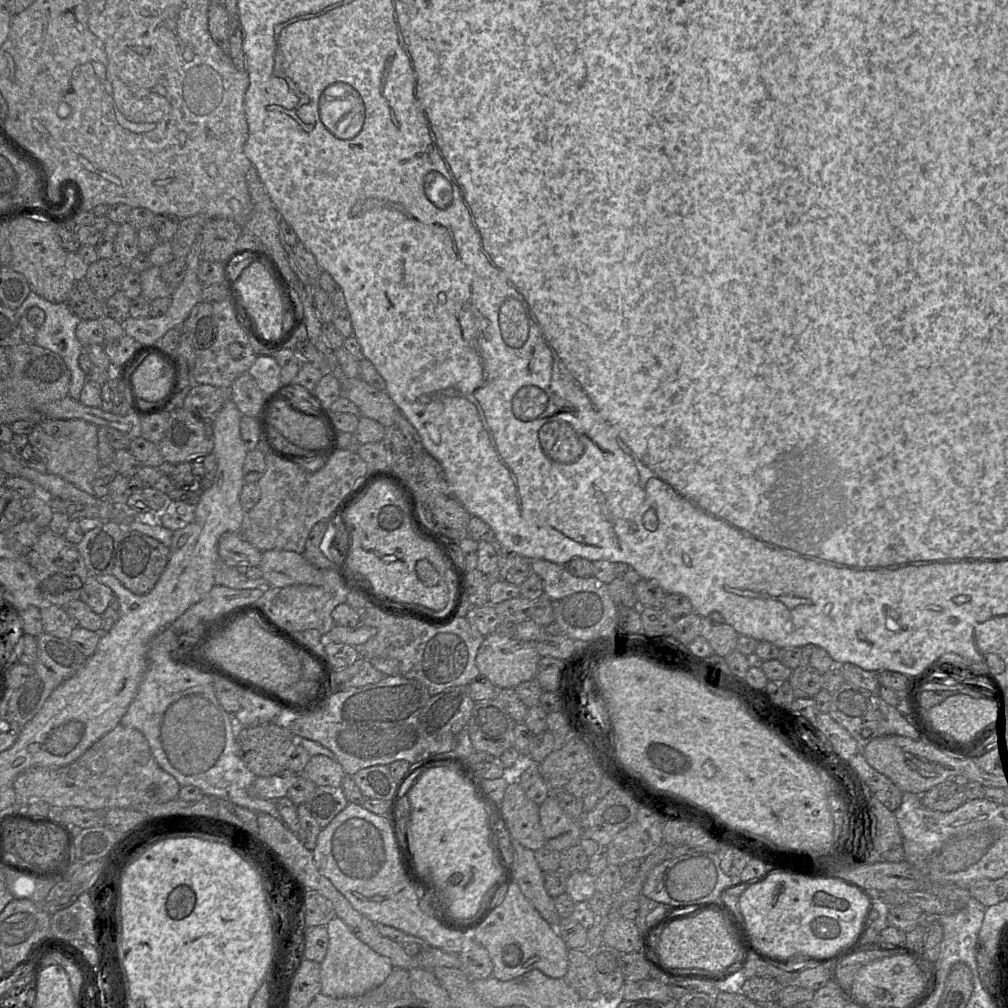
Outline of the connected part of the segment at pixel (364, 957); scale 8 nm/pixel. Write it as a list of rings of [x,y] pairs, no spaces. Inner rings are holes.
[[[334,917],[326,926],[329,944],[320,963],[321,993],[332,998],[355,997],[381,985],[393,971],[389,960],[363,943],[349,926]]]

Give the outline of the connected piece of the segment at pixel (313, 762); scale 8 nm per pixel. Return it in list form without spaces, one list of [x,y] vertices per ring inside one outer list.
[[[318,754],[311,756],[303,772],[297,775],[304,775],[316,786],[340,787],[346,773],[337,760]]]

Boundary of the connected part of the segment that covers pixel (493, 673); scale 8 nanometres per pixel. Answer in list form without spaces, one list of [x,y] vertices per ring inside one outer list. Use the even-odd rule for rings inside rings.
[[[496,634],[485,636],[476,656],[479,674],[499,689],[514,689],[519,684],[535,679],[542,658],[535,648],[536,641],[527,641]]]

